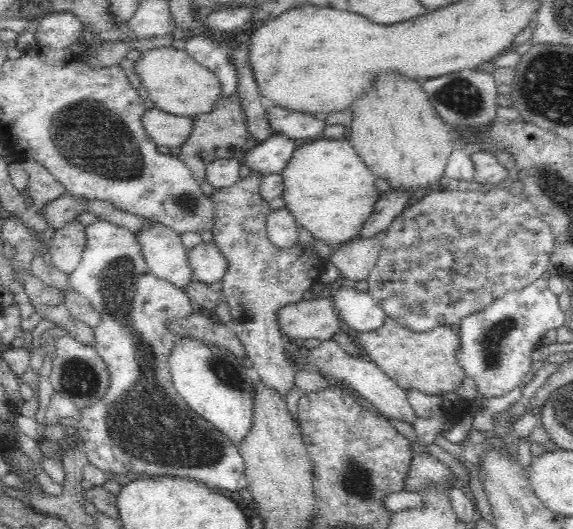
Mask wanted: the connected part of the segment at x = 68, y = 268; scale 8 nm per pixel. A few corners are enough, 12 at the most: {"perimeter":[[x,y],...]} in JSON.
{"perimeter":[[76,222],[55,231],[52,266],[69,276],[80,263],[85,228]]}

